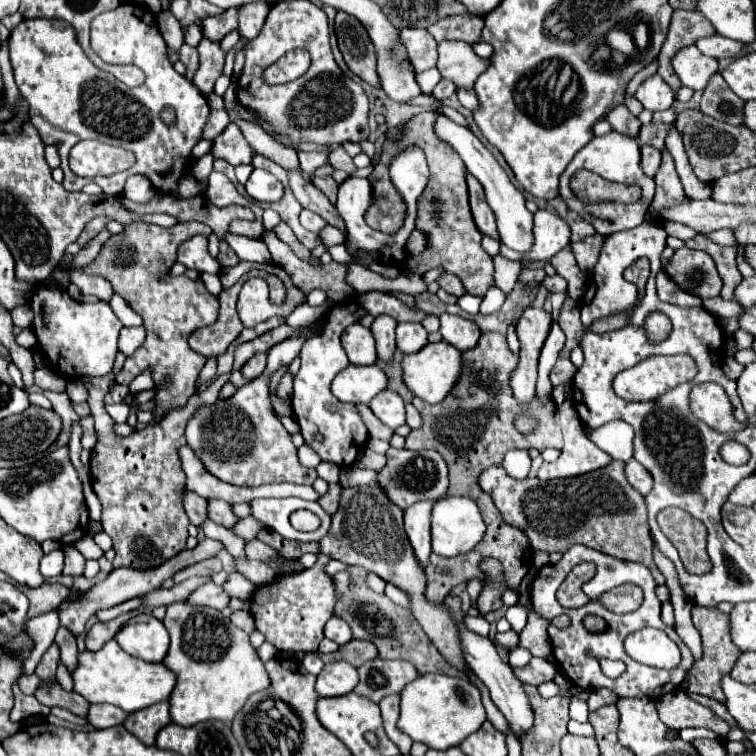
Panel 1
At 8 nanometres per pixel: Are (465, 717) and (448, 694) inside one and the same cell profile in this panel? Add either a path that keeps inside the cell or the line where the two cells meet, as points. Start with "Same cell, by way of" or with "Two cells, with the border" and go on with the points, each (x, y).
Same cell, by way of (455, 704)

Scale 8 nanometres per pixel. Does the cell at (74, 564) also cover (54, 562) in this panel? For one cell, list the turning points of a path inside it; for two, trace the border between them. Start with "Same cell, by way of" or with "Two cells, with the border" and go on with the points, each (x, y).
Two cells, with the border (61, 547), (65, 556), (63, 574)

